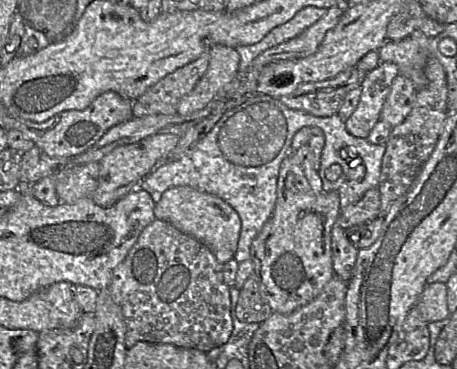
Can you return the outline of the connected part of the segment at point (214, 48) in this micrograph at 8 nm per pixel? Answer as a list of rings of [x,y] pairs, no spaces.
[[[212,44],[206,72],[195,87],[180,99],[176,113],[185,116],[206,107],[224,86],[235,79],[239,62],[240,56],[235,48]]]

